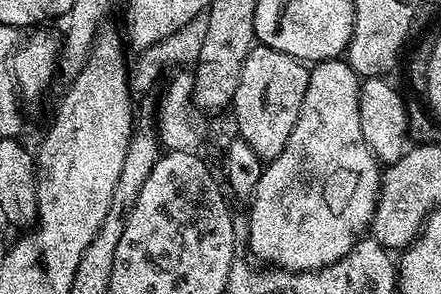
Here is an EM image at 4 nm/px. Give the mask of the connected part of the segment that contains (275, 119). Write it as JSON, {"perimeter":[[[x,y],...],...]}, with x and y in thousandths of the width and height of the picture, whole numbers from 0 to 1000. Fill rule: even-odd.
{"perimeter":[[[578,153],[562,180],[544,248],[544,289],[535,289],[526,381],[537,456],[596,548],[621,541],[644,507],[680,398],[701,259],[703,228],[653,180],[592,153]]]}

